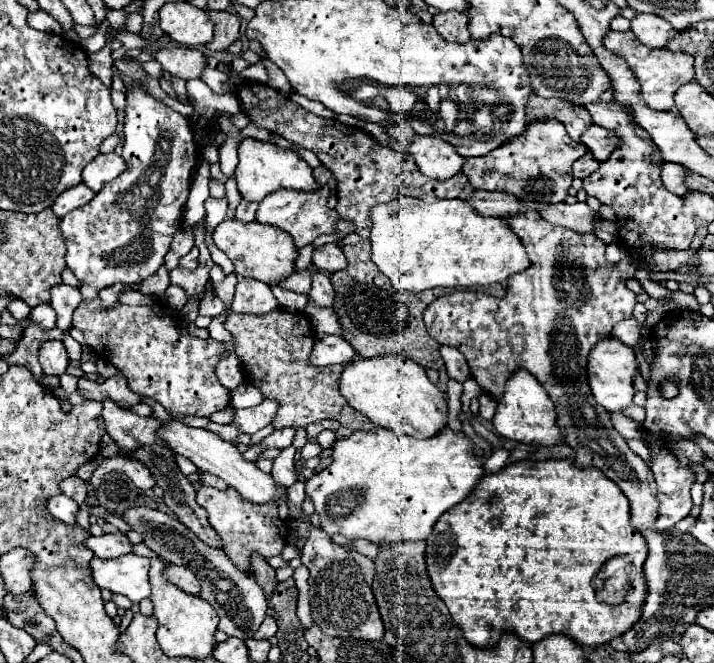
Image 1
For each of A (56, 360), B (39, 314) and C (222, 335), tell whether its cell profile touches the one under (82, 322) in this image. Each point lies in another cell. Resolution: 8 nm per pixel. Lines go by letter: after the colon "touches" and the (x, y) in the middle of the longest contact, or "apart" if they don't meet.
A: apart
B: apart
C: touches (216, 339)

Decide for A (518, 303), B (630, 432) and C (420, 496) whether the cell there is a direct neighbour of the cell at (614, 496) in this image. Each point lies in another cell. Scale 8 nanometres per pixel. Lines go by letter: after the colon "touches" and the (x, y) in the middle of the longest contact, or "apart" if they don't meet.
A: touches (616, 485)
B: apart
C: touches (453, 505)

